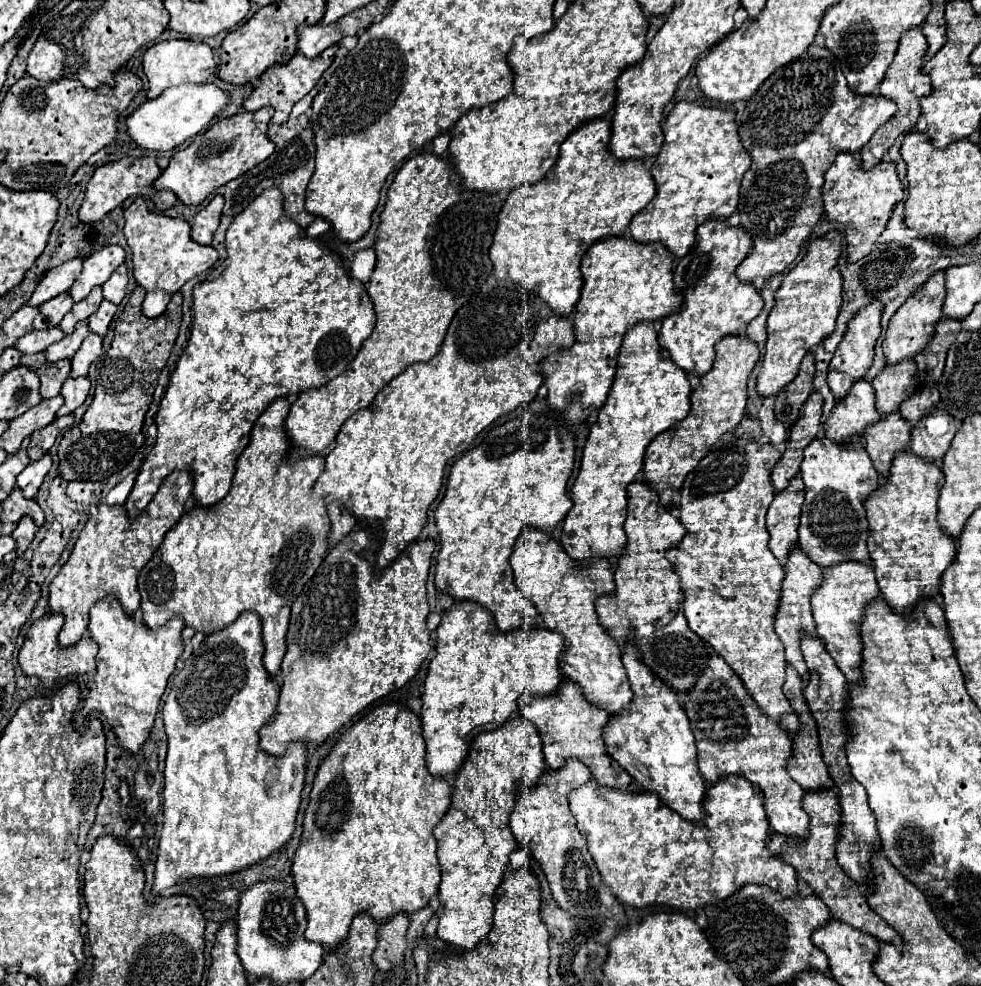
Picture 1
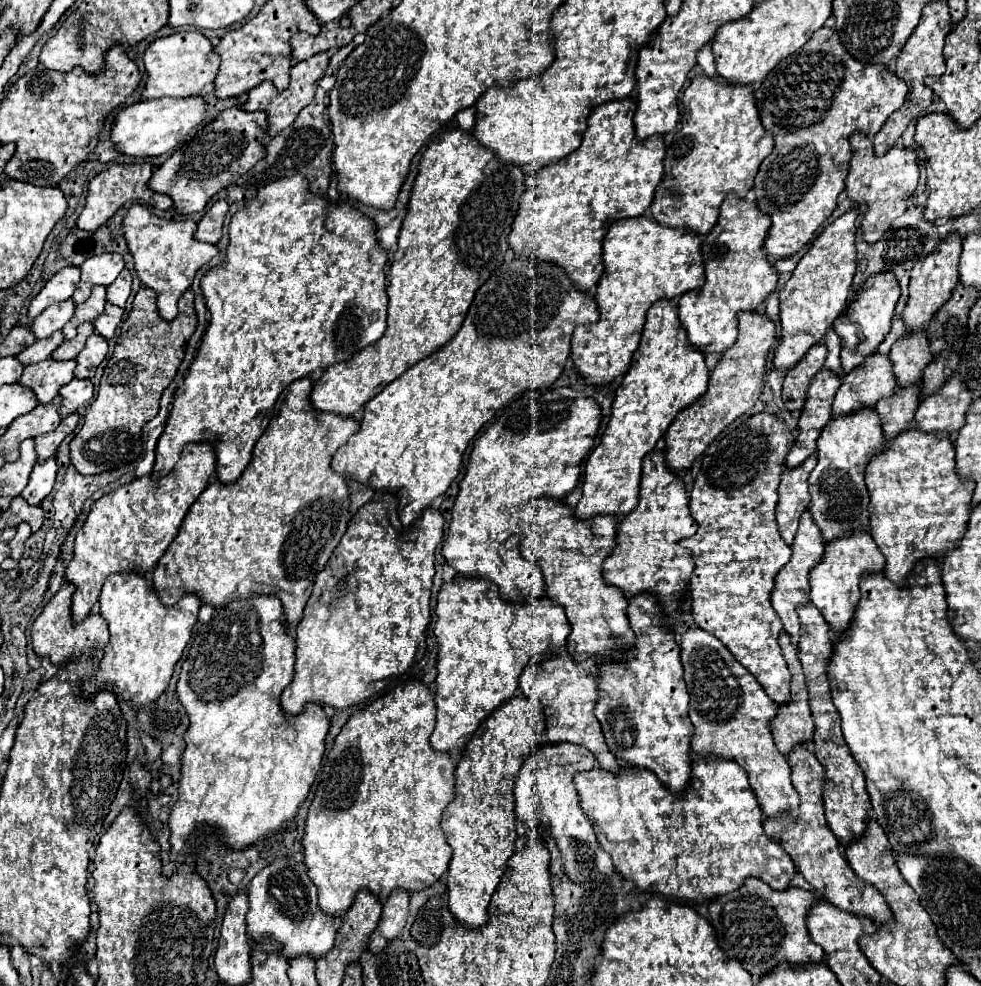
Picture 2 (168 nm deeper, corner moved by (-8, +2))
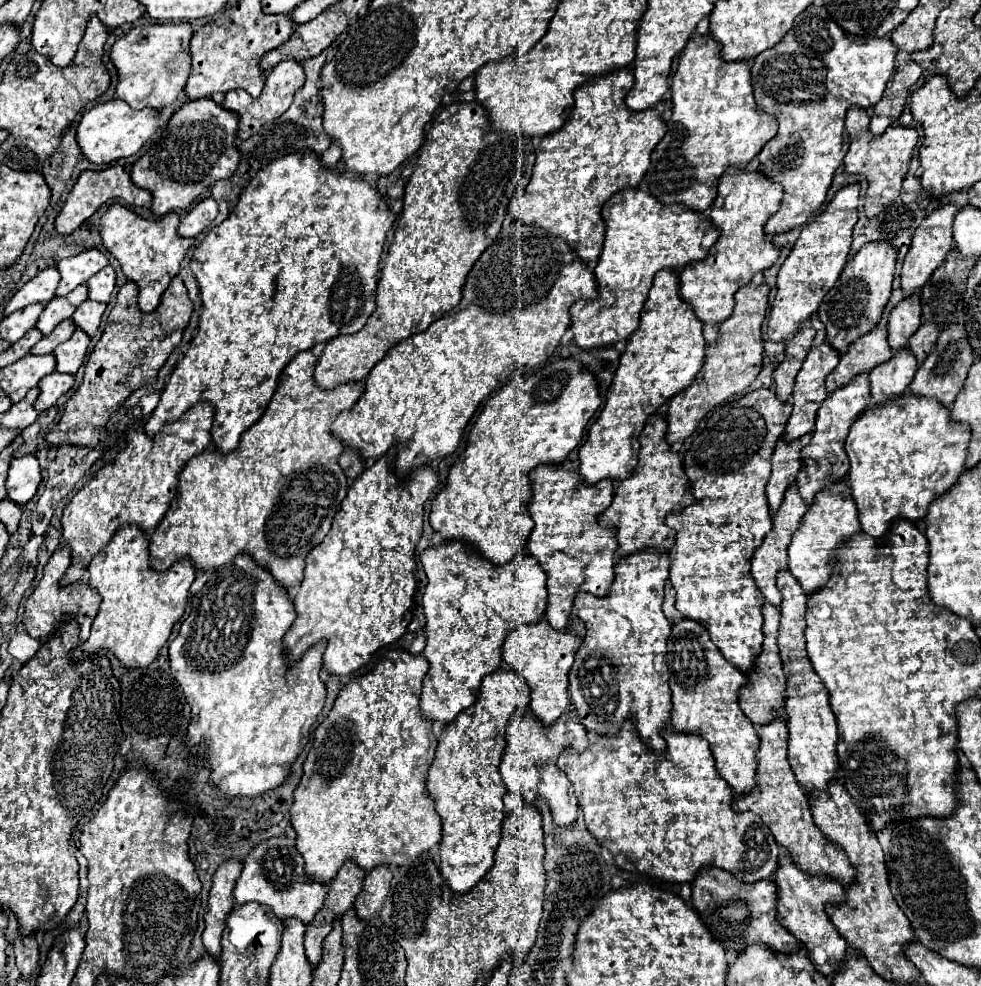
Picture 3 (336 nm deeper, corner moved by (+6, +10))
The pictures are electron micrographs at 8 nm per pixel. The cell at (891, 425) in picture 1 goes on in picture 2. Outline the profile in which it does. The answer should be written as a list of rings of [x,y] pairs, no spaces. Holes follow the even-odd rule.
[[[922,383],[910,385],[910,389],[898,389],[894,395],[876,403],[886,439],[894,439],[898,433],[906,431],[910,423],[914,423],[914,413],[920,405],[920,391]]]

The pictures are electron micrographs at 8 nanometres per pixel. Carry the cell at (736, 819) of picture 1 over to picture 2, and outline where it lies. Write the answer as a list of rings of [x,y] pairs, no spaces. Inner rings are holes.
[[[694,755],[692,775],[682,793],[668,793],[668,789],[646,769],[634,769],[624,765],[618,773],[594,767],[574,775],[576,789],[580,793],[580,805],[584,815],[592,821],[600,845],[612,855],[614,867],[624,879],[632,879],[642,891],[660,897],[696,899],[696,897],[720,897],[736,891],[744,879],[756,877],[776,891],[790,887],[796,873],[790,855],[772,841],[762,829],[762,809],[748,785],[746,773],[738,763],[722,759],[718,755]]]

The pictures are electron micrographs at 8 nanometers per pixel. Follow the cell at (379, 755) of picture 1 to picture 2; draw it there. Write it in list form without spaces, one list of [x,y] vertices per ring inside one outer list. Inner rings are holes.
[[[404,681],[404,683],[398,683],[396,687],[392,687],[388,693],[374,699],[372,703],[368,703],[364,709],[356,711],[348,719],[348,723],[342,727],[338,737],[334,739],[334,747],[332,747],[330,755],[326,757],[326,763],[324,763],[322,775],[320,775],[320,783],[316,787],[316,795],[314,795],[310,809],[308,809],[308,819],[306,819],[306,829],[304,829],[304,863],[308,865],[310,879],[318,887],[318,903],[324,913],[338,917],[342,911],[346,911],[352,905],[354,895],[360,887],[370,889],[380,899],[386,899],[392,889],[406,889],[410,893],[426,889],[428,885],[438,881],[442,877],[442,873],[448,869],[448,863],[452,857],[452,847],[446,841],[440,821],[442,821],[442,813],[444,813],[446,805],[454,797],[454,769],[456,769],[456,765],[452,763],[452,757],[448,753],[438,753],[430,747],[428,739],[434,729],[434,723],[436,723],[436,703],[434,703],[434,693],[430,691],[430,687],[424,685],[422,681]]]

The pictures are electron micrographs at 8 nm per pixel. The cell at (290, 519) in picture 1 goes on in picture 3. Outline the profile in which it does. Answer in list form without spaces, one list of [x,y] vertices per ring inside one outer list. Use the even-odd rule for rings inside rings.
[[[310,351],[296,355],[278,379],[278,389],[270,399],[264,415],[242,435],[236,451],[220,455],[218,451],[204,451],[196,455],[182,471],[178,493],[170,503],[162,525],[150,537],[150,565],[154,571],[168,571],[176,561],[188,557],[196,571],[216,571],[230,565],[238,553],[250,555],[256,565],[264,567],[280,587],[294,589],[304,577],[304,559],[324,535],[330,531],[330,523],[346,497],[348,481],[338,465],[338,457],[344,445],[330,433],[334,419],[350,411],[362,395],[358,383],[338,385],[336,389],[318,389],[312,375],[316,357]]]

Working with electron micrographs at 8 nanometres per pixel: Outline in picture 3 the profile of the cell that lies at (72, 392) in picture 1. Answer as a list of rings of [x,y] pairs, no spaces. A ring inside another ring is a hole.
[[[50,373],[48,377],[44,377],[38,387],[40,387],[40,397],[36,399],[36,409],[42,413],[46,409],[50,409],[52,405],[56,405],[56,401],[66,395],[74,385],[74,377],[66,375],[66,373]]]

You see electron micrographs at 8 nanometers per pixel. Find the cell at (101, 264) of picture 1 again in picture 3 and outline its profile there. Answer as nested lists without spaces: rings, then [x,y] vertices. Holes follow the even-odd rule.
[[[88,249],[74,257],[62,259],[58,263],[58,271],[60,271],[62,279],[60,279],[56,295],[60,295],[60,297],[68,295],[72,289],[76,289],[80,283],[86,283],[92,275],[96,275],[106,265],[108,265],[108,259],[98,249]]]

